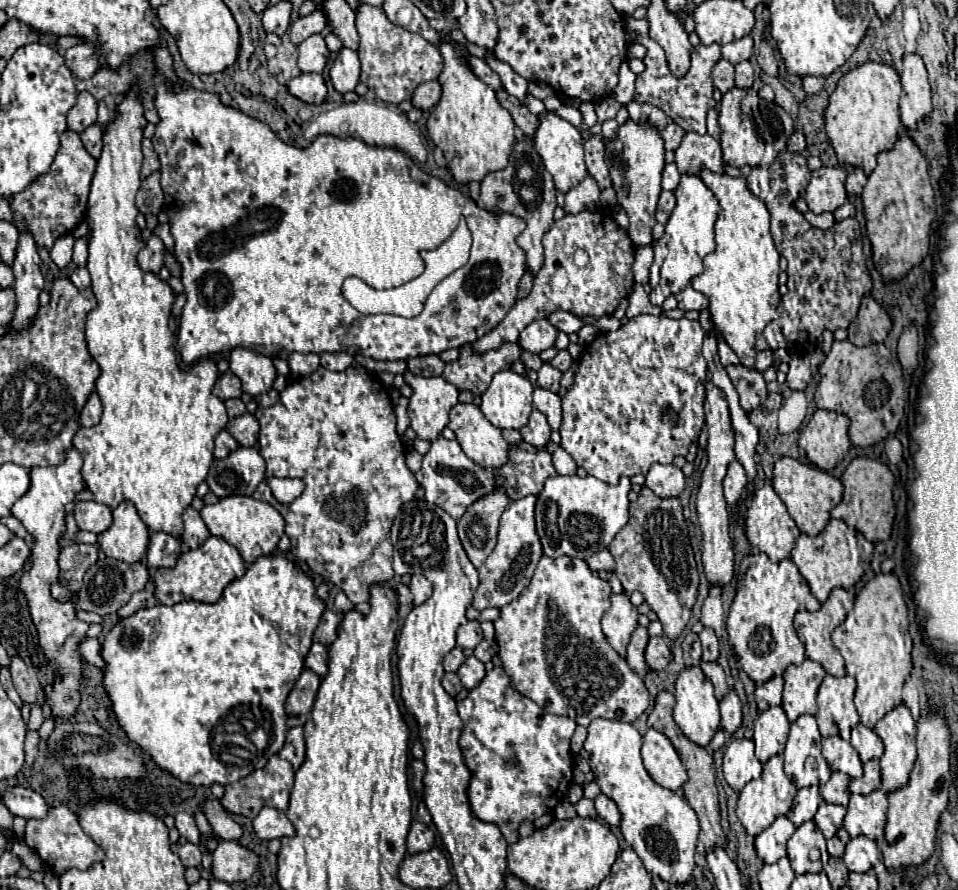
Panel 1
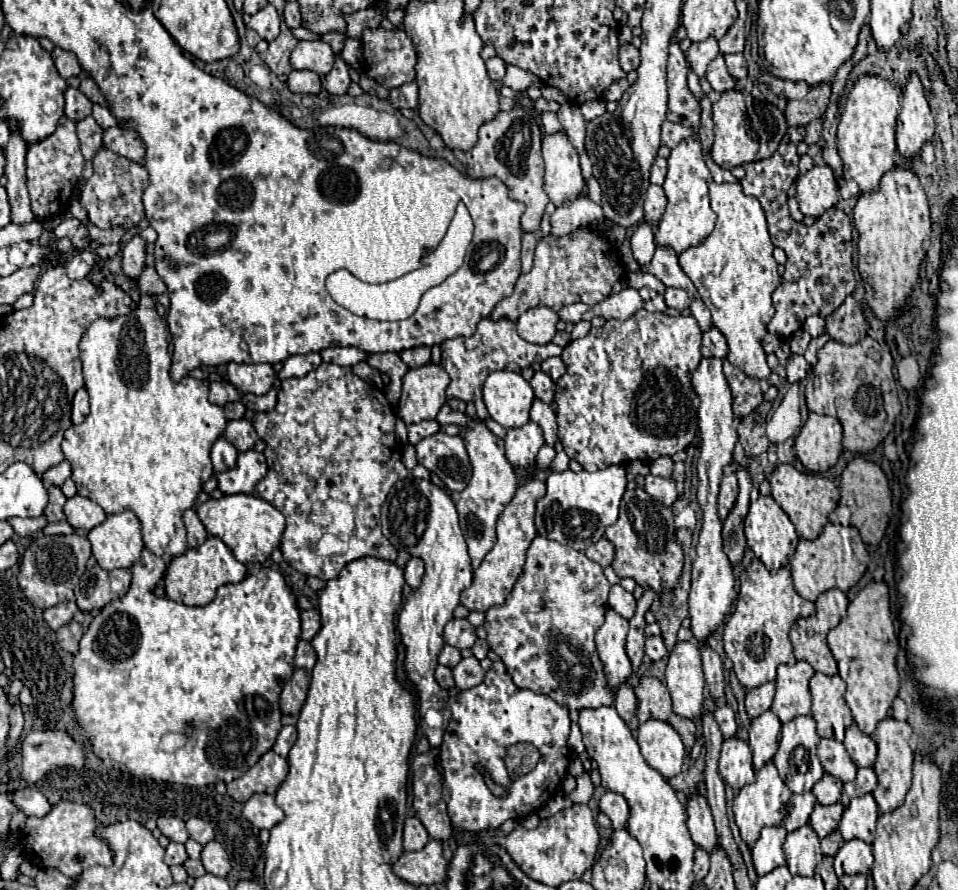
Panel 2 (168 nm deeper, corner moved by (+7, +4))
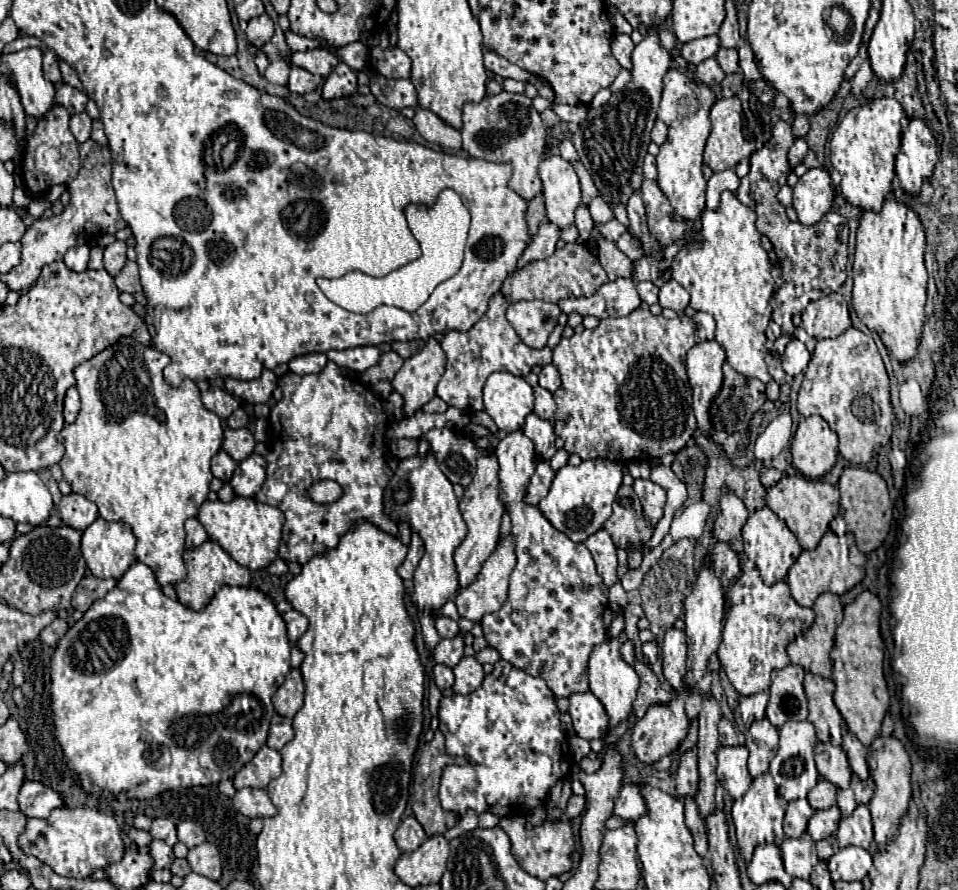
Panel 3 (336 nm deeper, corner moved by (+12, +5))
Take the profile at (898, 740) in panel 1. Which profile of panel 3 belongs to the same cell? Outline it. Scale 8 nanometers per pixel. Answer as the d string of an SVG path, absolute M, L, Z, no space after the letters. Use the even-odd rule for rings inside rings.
M879 735L873 739L873 743L867 749L867 763L869 763L871 779L875 783L875 793L869 801L869 811L873 817L875 845L877 845L877 849L881 849L883 843L895 839L899 819L907 811L907 805L911 799L911 759L909 759L903 743L897 737Z

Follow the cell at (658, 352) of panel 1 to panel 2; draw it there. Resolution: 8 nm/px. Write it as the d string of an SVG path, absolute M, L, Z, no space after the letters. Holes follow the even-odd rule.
M642 308L634 314L634 318L608 320L602 328L592 328L584 338L572 340L560 356L566 364L566 374L556 382L556 398L554 398L556 408L558 408L558 438L564 446L564 452L568 454L568 458L580 462L586 472L596 472L596 470L606 468L610 464L630 464L634 460L642 460L642 462L650 464L660 456L672 456L680 450L686 450L698 430L698 404L700 404L700 400L690 384L690 378L702 358L700 338L702 338L702 330L700 330L698 322L694 320L694 316L682 316L682 314L680 316L666 316L662 312L648 312Z

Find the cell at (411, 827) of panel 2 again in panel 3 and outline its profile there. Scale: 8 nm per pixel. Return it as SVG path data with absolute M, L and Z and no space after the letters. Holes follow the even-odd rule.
M407 817L395 831L395 841L401 851L413 851L427 839L423 827L415 817Z

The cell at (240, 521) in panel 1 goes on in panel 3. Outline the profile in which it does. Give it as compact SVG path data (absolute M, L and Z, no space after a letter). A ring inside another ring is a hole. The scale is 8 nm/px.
M235 497L231 501L205 501L199 507L197 519L205 527L211 541L217 541L229 557L247 569L263 569L277 557L277 547L281 541L281 529L285 523L283 513L277 507L261 503L253 497Z

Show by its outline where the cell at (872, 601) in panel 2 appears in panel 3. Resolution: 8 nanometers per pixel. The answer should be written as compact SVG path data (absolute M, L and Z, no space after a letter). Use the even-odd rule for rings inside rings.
M863 591L855 601L845 605L845 617L835 633L835 645L831 649L831 661L833 661L833 681L837 685L835 689L835 705L841 711L843 719L847 721L849 731L857 735L857 739L863 745L869 745L881 731L881 721L889 707L889 693L887 693L887 681L883 677L883 639L879 631L879 615L881 615L881 601L875 593Z

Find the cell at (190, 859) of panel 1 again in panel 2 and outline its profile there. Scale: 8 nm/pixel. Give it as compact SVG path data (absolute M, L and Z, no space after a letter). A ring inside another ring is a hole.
M170 842L170 844L168 844L166 854L164 854L164 862L166 862L168 866L172 866L172 864L184 864L186 858L188 858L188 854L186 854L184 844L176 844L176 842Z

